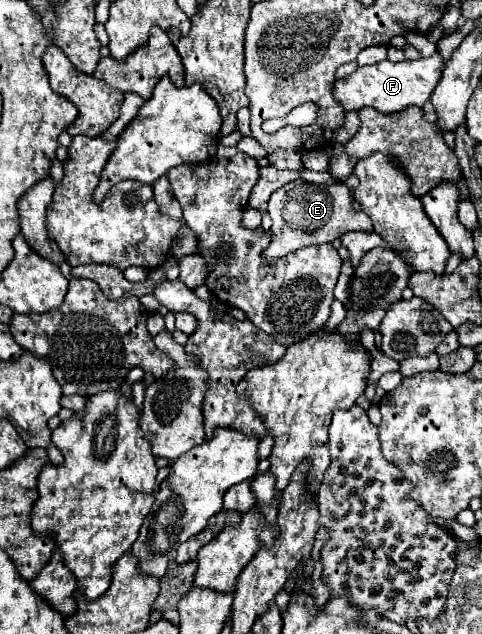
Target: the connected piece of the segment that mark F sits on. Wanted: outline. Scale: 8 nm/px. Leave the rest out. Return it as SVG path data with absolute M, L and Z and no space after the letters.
M436 50L428 58L406 60L406 62L378 62L374 66L362 66L346 80L336 82L336 100L344 106L344 110L360 110L364 106L376 108L380 114L396 114L410 106L422 108L430 98L432 88L440 82L442 76L442 54Z

